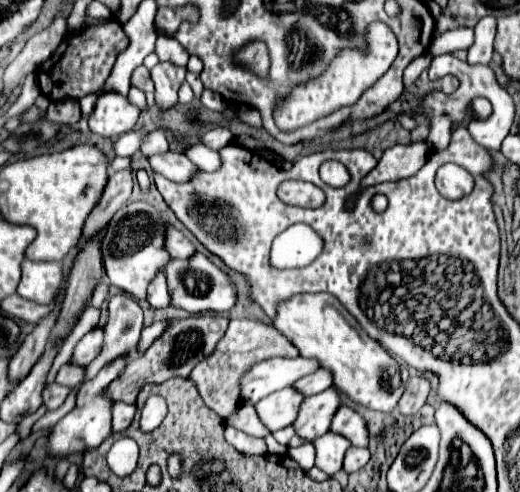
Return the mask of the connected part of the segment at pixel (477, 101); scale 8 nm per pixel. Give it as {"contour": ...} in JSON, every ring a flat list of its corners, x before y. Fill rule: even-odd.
{"contour":[[475,98,471,102,473,108,472,118,487,118,492,113,492,105,486,98]]}

